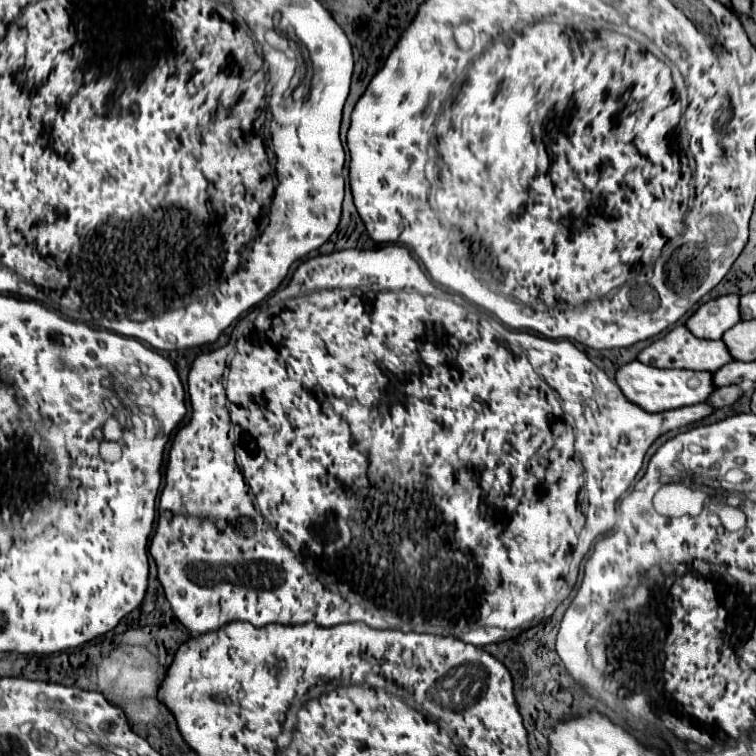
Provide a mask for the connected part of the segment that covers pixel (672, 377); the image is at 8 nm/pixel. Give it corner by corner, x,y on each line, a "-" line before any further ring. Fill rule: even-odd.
631,361
631,363
623,365
617,371
615,381
631,403
643,407
645,411
653,411
653,413
667,411
667,409
677,409
677,407
685,407
685,405
705,403
709,399
709,395
715,391
711,371
655,369
655,367
649,367
649,365
641,363
641,361

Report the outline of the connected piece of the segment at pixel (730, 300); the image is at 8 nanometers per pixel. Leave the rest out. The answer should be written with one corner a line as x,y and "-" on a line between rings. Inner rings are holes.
723,295
703,303
685,323
701,339
721,339
721,335
741,321
739,295

